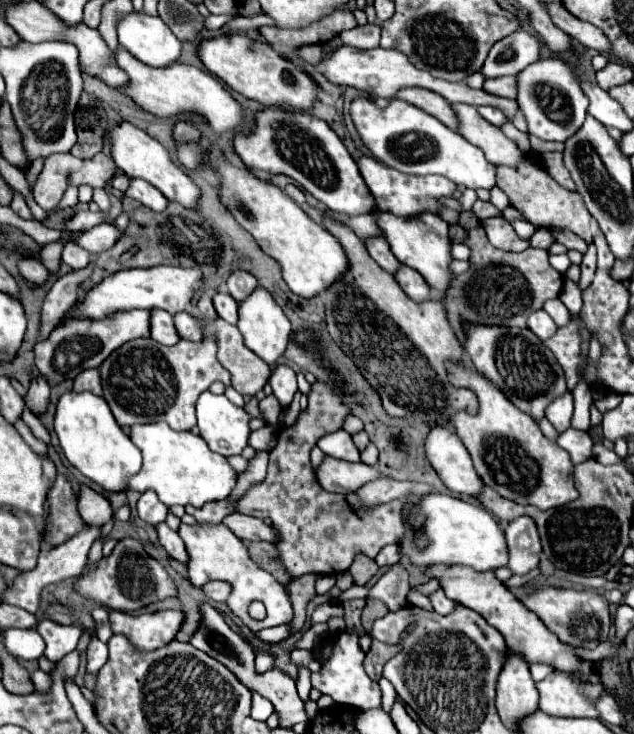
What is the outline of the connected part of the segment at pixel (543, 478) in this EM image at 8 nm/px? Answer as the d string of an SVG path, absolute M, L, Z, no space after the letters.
M450 363L448 371L452 385L472 389L480 401L478 415L456 413L452 423L484 485L496 489L496 493L506 499L520 505L530 503L540 511L574 501L578 489L574 487L574 463L570 461L568 451L558 447L556 441L548 441L538 423L532 417L526 417L526 413L520 413L520 409L514 409L500 389L494 389L494 385L490 385L480 373L474 373L474 367Z

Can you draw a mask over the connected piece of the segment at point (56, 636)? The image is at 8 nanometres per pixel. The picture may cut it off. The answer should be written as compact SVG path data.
M42 619L36 627L36 631L44 637L46 649L44 657L50 661L60 661L64 655L76 649L76 643L80 639L80 629L72 625L58 625L54 621Z

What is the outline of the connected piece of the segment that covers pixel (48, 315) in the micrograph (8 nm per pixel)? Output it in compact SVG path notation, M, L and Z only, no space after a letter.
M90 259L90 263L84 269L76 269L58 277L58 281L44 299L38 339L46 339L54 329L54 321L58 321L58 317L62 317L62 313L66 313L74 305L82 289L82 283L92 275L92 269L94 269L94 259Z

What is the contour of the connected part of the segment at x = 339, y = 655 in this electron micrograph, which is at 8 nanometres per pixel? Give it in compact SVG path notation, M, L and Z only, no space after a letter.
M348 631L340 632L334 637L332 655L328 663L322 667L320 673L312 673L312 687L316 687L324 695L330 695L340 705L352 705L358 709L380 709L382 707L380 687L376 681L364 675L362 659L364 653L358 645L358 637Z

